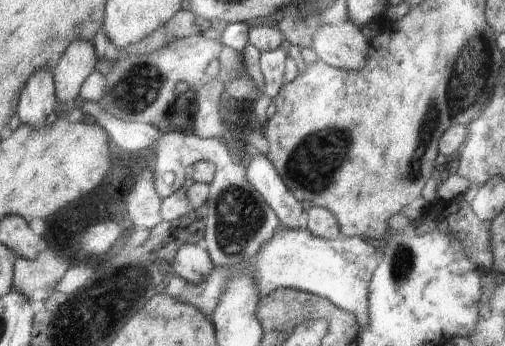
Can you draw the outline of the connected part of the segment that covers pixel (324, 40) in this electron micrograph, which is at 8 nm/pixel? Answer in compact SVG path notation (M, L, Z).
M346 22L346 26L324 26L312 34L311 49L328 66L344 70L360 70L368 56L368 46L359 28Z

